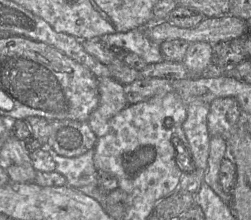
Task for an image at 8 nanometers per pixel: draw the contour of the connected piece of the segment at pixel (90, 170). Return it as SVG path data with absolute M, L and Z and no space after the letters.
M52 148L48 150L56 164L55 171L66 178L68 186L73 189L97 186L99 172L94 164L95 148L77 157L64 157L58 155Z

